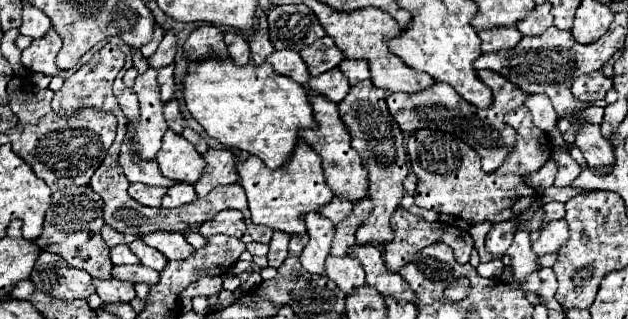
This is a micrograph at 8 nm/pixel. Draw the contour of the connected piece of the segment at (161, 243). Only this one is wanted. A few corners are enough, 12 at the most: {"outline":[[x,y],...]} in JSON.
{"outline":[[149,232],[141,240],[169,260],[185,260],[195,248],[179,232]]}

